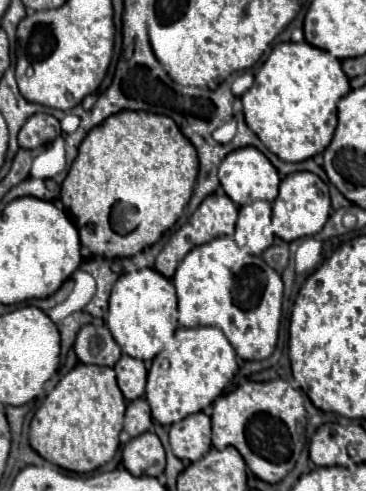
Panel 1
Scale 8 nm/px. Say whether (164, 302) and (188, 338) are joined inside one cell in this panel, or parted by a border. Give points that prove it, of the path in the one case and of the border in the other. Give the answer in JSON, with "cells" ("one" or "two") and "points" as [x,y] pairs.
{"cells":"two","points":[[147,377],[149,377],[149,367],[151,367],[153,359],[162,352],[166,344],[174,337],[177,330],[178,305]]}

